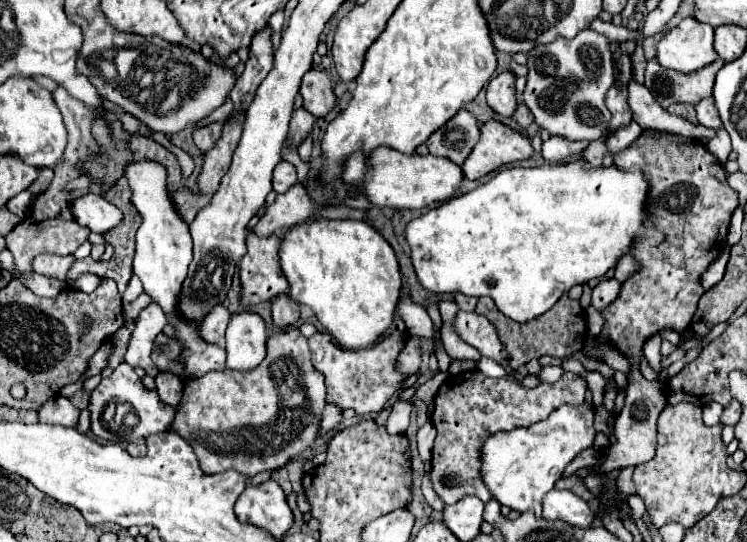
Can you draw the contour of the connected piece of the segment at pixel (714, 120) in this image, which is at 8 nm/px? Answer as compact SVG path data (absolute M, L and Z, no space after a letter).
M708 97L708 99L702 99L698 105L696 105L696 113L698 113L698 123L708 127L708 129L714 129L718 131L722 127L722 121L720 121L720 115L718 115L718 109L714 105L714 101Z

